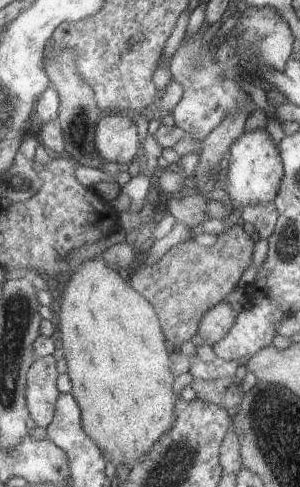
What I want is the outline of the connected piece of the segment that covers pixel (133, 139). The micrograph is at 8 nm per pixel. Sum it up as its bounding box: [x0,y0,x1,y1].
[97,114,141,164]

